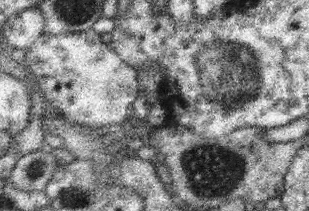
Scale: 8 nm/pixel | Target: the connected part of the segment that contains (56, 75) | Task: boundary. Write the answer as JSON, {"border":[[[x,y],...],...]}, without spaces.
{"border":[[[93,29],[69,35],[43,35],[25,50],[25,61],[46,99],[68,122],[91,128],[122,126],[140,97],[138,71],[125,63]]]}

